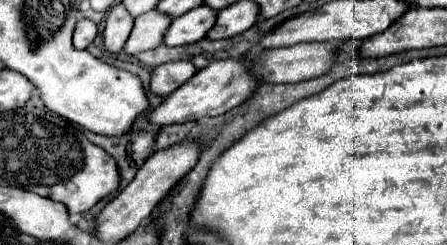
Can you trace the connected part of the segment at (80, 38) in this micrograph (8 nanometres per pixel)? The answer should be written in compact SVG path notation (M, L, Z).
M81 19L75 25L75 33L73 33L73 45L77 49L87 49L87 45L93 43L97 35L97 25L91 19Z

